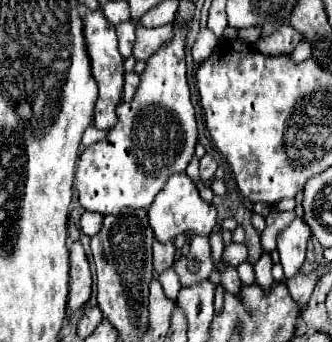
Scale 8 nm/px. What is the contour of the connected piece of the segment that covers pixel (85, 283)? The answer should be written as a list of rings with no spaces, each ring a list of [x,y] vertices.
[[[75,241],[71,245],[71,281],[69,281],[69,311],[75,313],[79,311],[91,295],[91,271],[89,271],[89,263],[85,257],[85,251],[81,247],[79,241]]]

